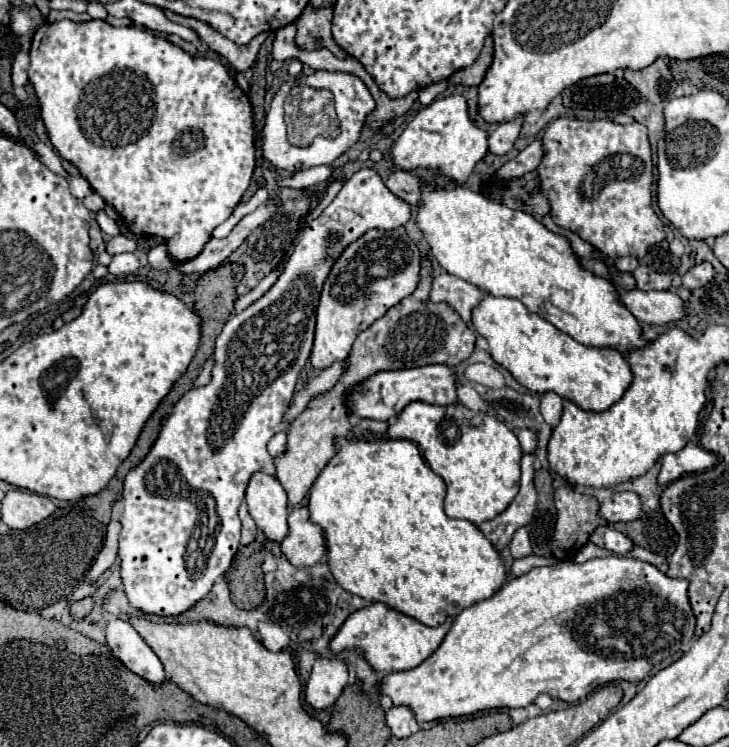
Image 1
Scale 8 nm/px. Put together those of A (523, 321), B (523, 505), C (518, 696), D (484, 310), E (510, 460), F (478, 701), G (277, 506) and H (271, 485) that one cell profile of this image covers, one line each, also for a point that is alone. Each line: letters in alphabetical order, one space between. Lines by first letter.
A D
B
C F
E
G H

